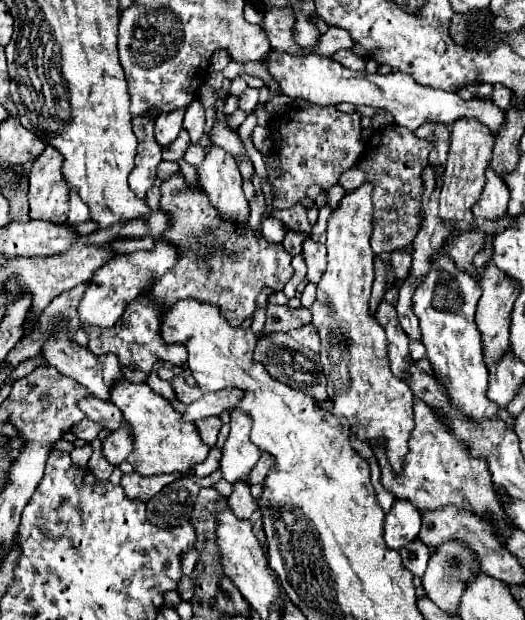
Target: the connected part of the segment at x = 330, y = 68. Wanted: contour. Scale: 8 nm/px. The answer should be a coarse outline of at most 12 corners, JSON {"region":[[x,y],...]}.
{"region":[[272,50],[284,94],[312,104],[388,110],[396,124],[476,118],[492,134],[492,100],[424,88],[402,72],[364,74],[340,62]]}

